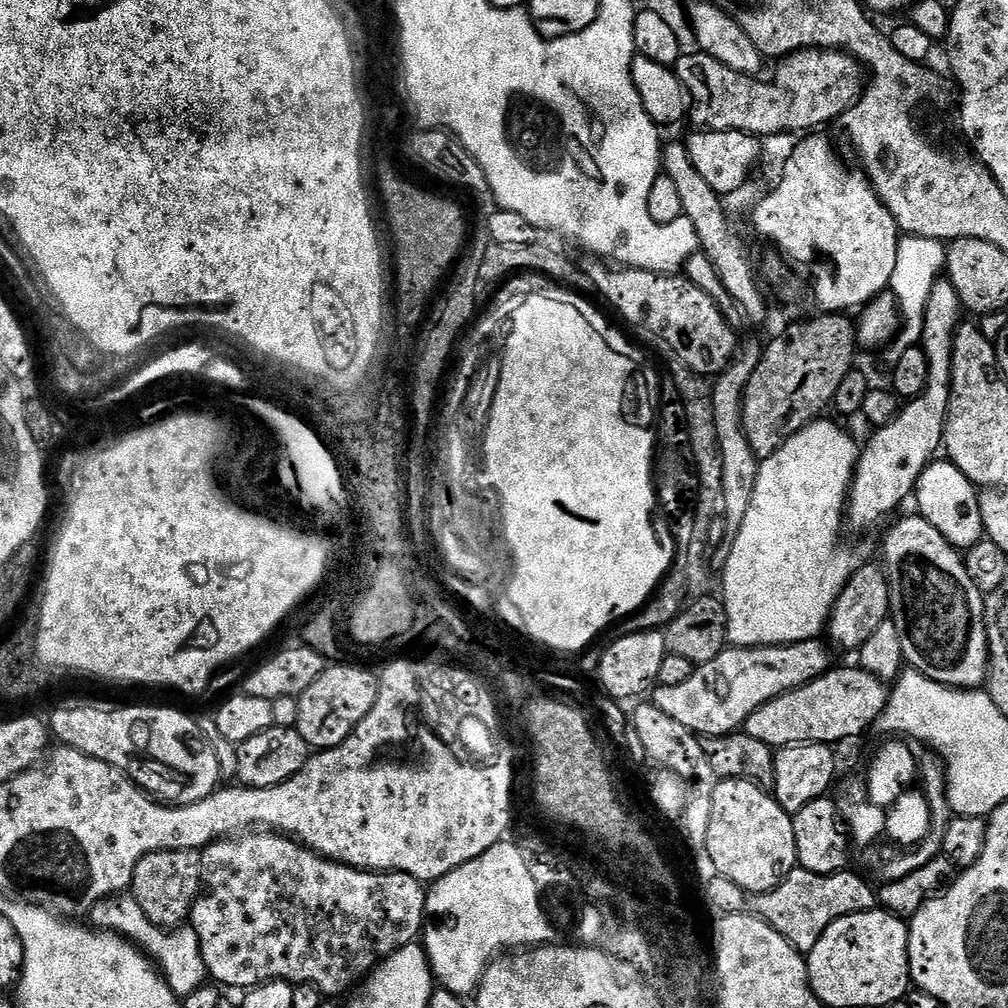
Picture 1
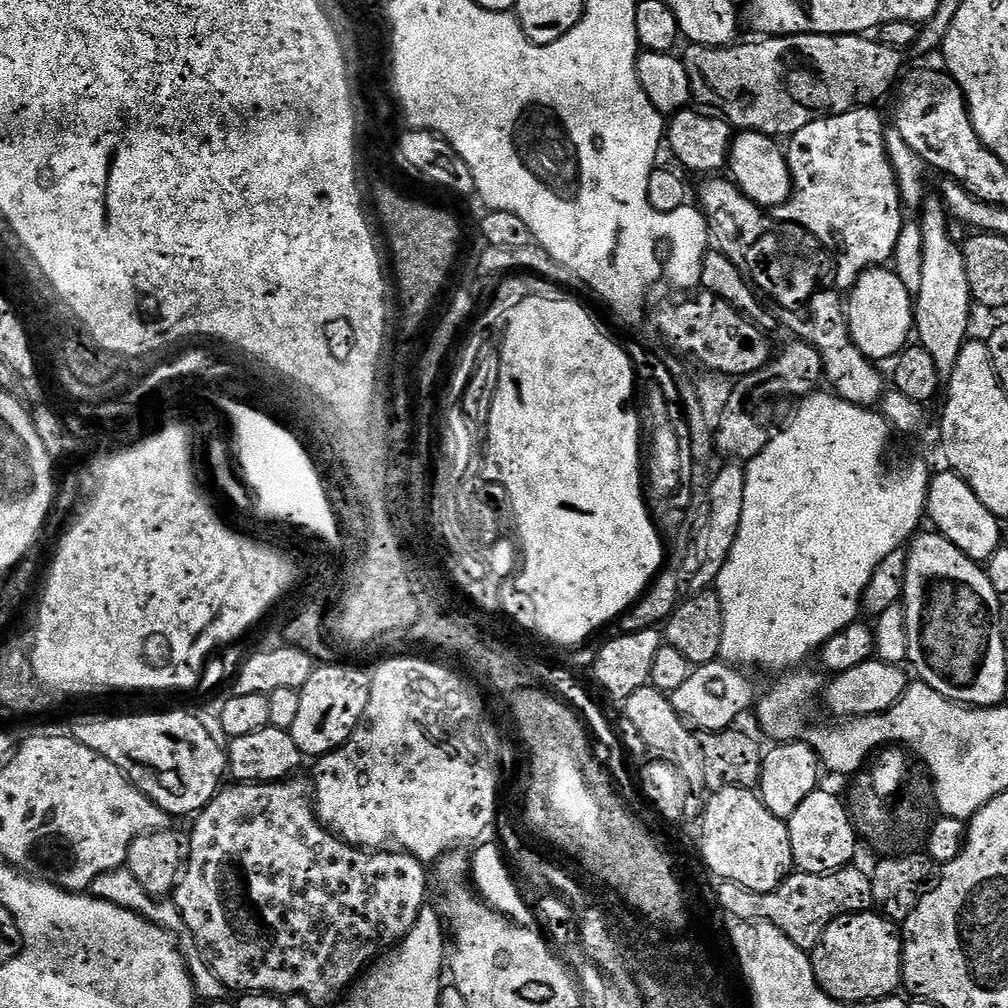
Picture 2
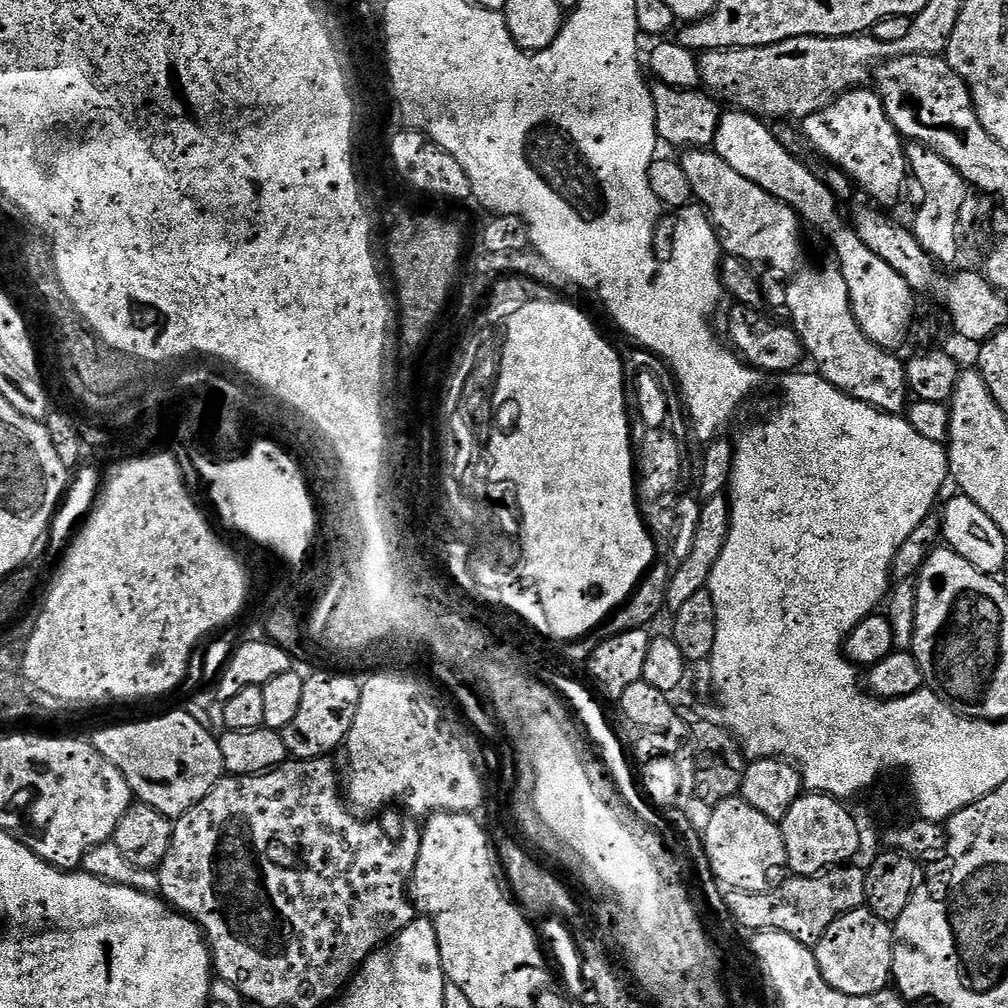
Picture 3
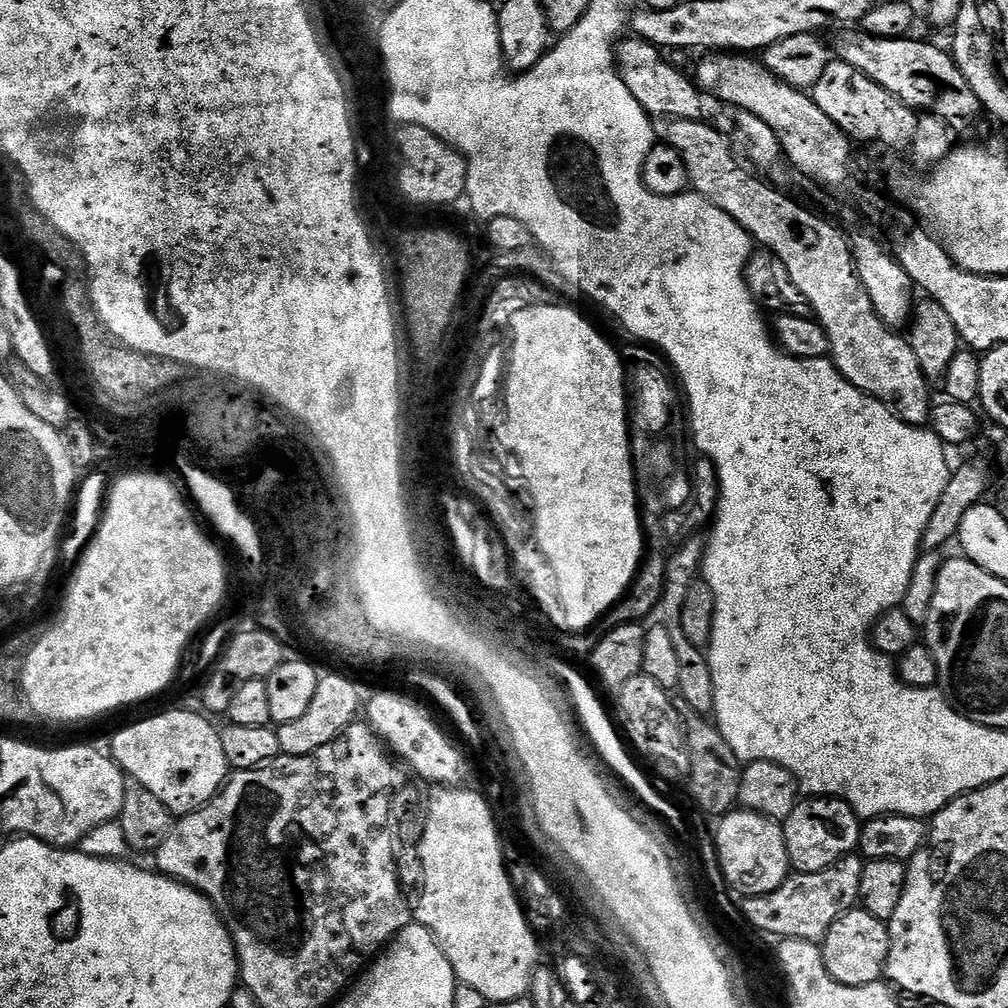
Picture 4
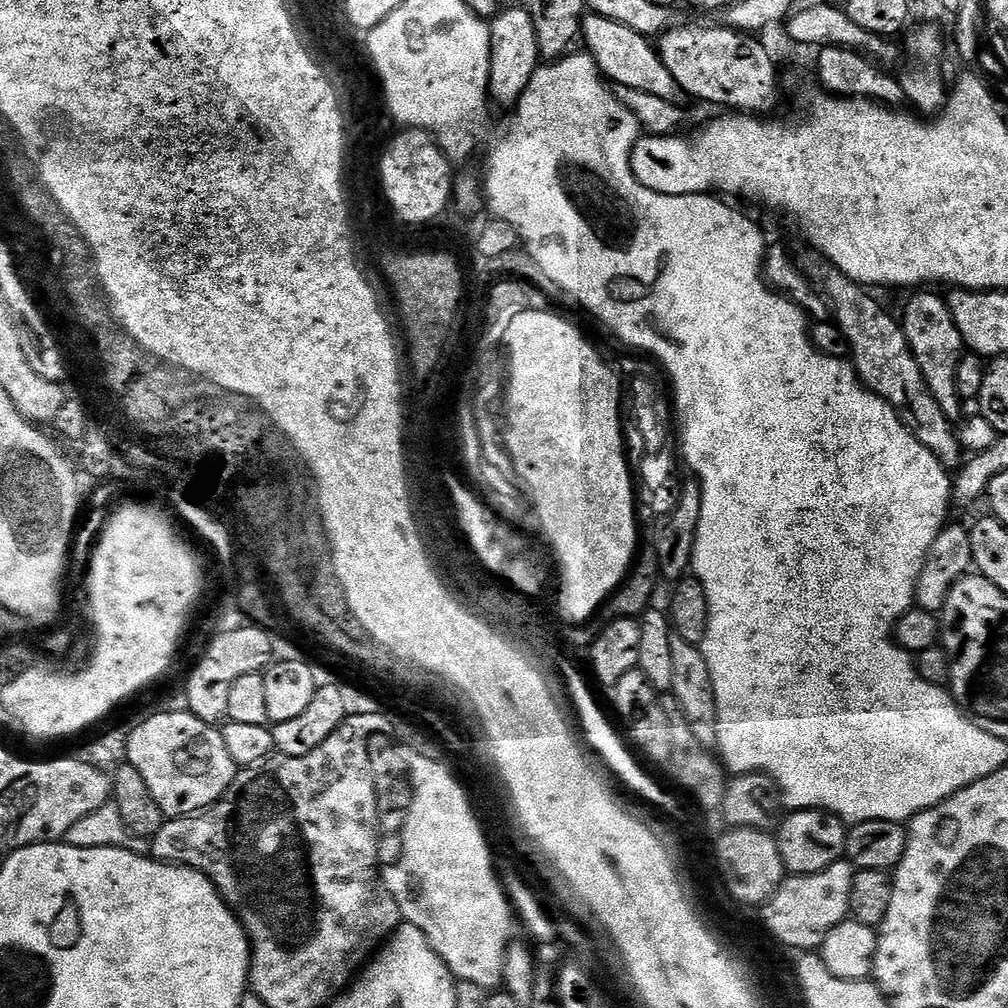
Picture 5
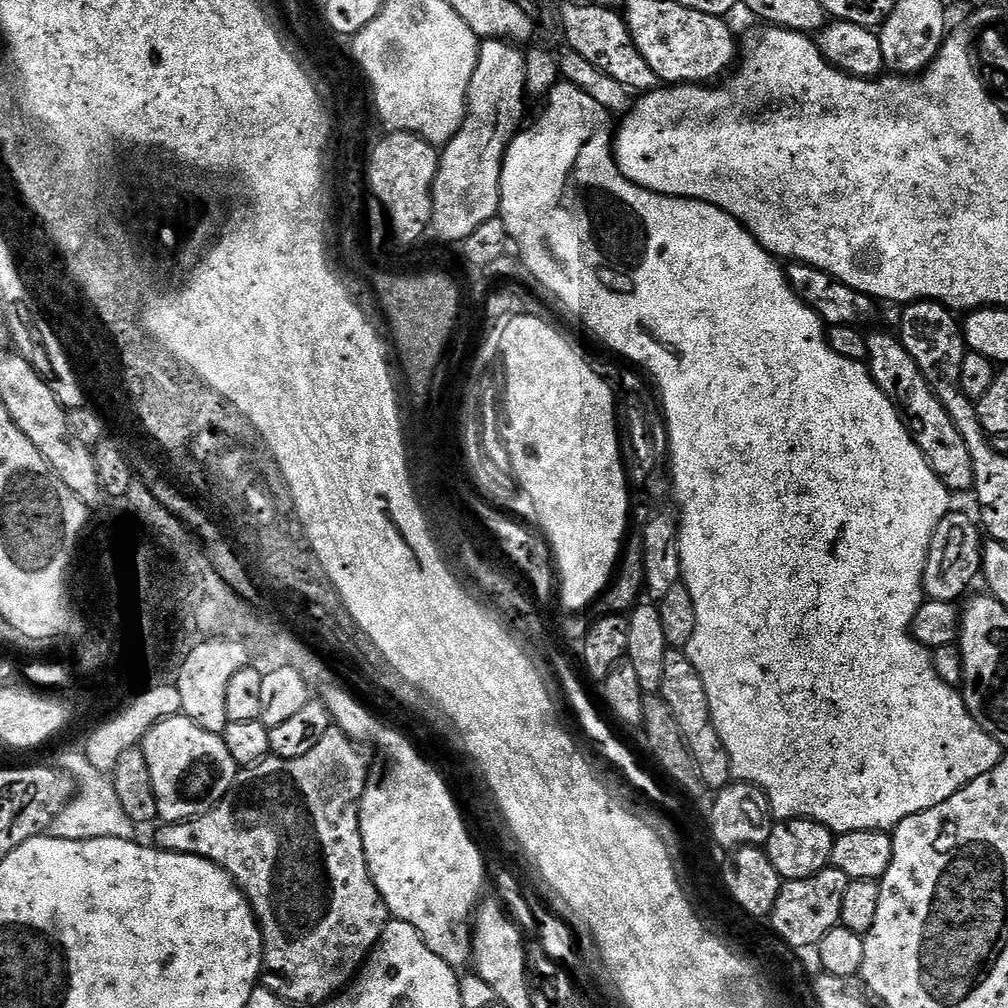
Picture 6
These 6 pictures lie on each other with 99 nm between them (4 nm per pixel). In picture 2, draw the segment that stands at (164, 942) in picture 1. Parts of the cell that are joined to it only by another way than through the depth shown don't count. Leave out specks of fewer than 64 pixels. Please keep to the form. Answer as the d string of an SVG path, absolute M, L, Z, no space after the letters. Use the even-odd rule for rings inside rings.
M126 866L115 868L112 872L106 872L101 876L96 876L90 892L91 895L97 896L100 900L109 900L126 910L137 912L140 916L148 919L151 924L157 924L159 928L165 928L165 930L171 932L173 937L178 941L180 951L186 957L188 971L192 973L192 987L196 989L197 997L201 1001L205 1000L205 1002L225 999L226 989L224 983L212 973L204 953L197 948L196 939L190 934L190 930L178 910L175 899L157 898L149 894L146 890L142 890L142 885L139 884L138 878L134 878L134 874L130 874L130 870Z

